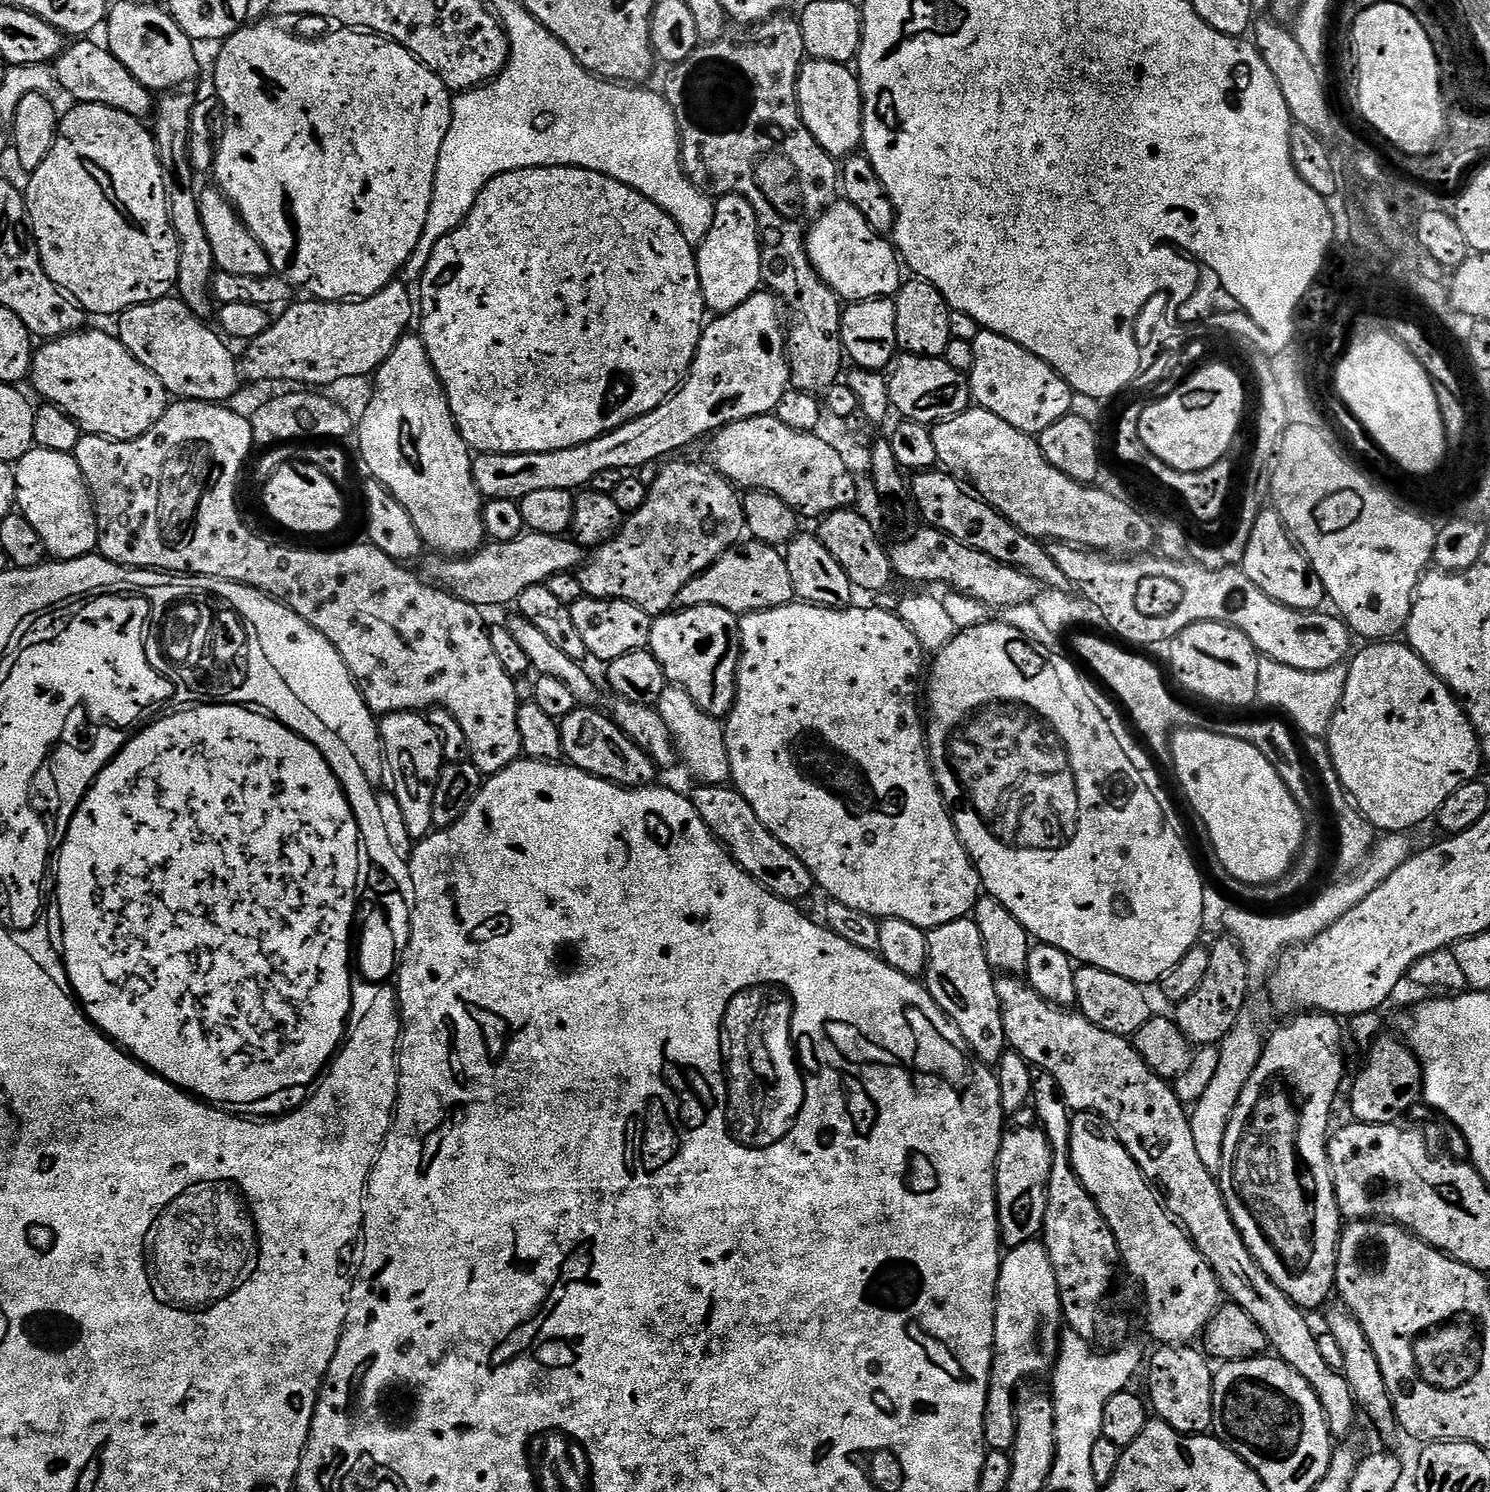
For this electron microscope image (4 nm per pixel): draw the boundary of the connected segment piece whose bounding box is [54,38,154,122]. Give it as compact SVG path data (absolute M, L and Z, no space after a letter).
M80 38L69 43L56 57L54 71L56 84L64 87L73 96L73 101L110 106L114 110L122 110L122 114L130 114L141 122L147 121L153 115L154 92L138 82L138 79L118 62L118 58L109 48L103 43L95 44L92 38Z

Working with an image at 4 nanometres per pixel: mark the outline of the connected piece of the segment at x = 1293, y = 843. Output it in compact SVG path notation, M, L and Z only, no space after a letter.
M1182 728L1172 734L1171 756L1176 776L1212 839L1212 848L1217 856L1215 859L1229 874L1243 883L1262 885L1274 883L1291 870L1304 845L1305 809L1292 797L1276 767L1266 762L1266 758L1262 758L1250 742L1201 728Z

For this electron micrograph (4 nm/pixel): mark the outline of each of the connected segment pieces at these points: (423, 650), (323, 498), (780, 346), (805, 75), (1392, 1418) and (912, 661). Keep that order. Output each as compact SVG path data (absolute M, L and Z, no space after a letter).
M177 399L169 403L167 410L162 414L162 418L158 418L155 426L146 430L146 434L133 440L108 440L105 436L81 435L74 455L88 484L88 493L92 495L96 510L99 555L115 564L123 564L125 568L207 576L213 580L233 580L236 584L255 588L257 592L262 592L273 600L280 601L290 610L294 610L294 614L301 616L311 628L319 630L336 647L342 662L346 662L346 666L351 670L352 680L359 686L366 706L377 717L389 716L391 712L423 713L425 710L444 708L458 722L458 726L462 726L462 731L466 734L471 763L476 765L479 772L495 774L510 766L515 760L521 759L516 721L520 704L515 698L514 677L506 670L502 670L502 662L498 662L494 654L494 646L490 646L490 628L489 625L484 625L485 613L470 602L445 592L443 588L438 588L431 582L425 582L419 575L416 577L414 573L407 572L404 569L407 567L403 563L382 554L382 550L378 550L373 544L361 542L361 544L352 544L349 548L340 548L337 552L307 552L304 548L283 548L280 544L271 544L270 541L255 536L244 525L244 520L240 517L240 508L236 505L236 483L239 482L240 471L243 470L244 463L247 462L248 455L252 451L254 451L254 445L251 419L240 412L231 412L223 403L206 400Z
M295 462L280 464L276 473L264 484L264 508L284 528L292 532L309 532L320 536L332 532L344 520L344 496L341 485L323 473L314 464Z
M761 290L746 298L742 306L709 319L683 384L667 402L590 442L549 452L477 455L472 473L481 496L485 501L518 502L537 490L584 490L591 485L594 474L602 474L602 470L640 470L636 468L671 457L676 454L671 452L694 443L699 436L715 434L739 420L775 413L778 402L790 391L786 328L780 325L780 312L777 297Z
M805 59L800 66L796 97L802 122L810 134L834 158L847 158L864 143L864 103L857 73L849 65Z
M1343 1306L1329 1307L1327 1335L1333 1336L1342 1350L1344 1377L1350 1382L1352 1397L1357 1405L1376 1423L1376 1428L1384 1436L1392 1436L1398 1432L1396 1411L1392 1405L1390 1394L1386 1390L1386 1378L1382 1378L1382 1366L1378 1366L1378 1358L1374 1358L1374 1350L1370 1350L1370 1340L1362 1330L1360 1323L1353 1318L1351 1312Z
M793 602L782 606L781 608L771 608L765 612L747 612L744 616L739 617L740 621L740 668L736 671L736 704L732 707L732 712L727 716L724 724L724 737L726 738L726 750L730 754L730 770L732 771L731 783L736 791L742 794L742 798L746 798L746 802L750 802L750 806L754 810L754 814L758 814L758 818L762 822L762 826L766 826L766 830L770 830L770 834L774 834L774 838L778 838L778 842L782 842L782 846L786 846L795 856L804 863L806 870L810 870L815 887L825 892L826 897L833 901L848 906L852 910L860 911L864 915L873 916L880 920L889 920L890 918L902 918L902 922L910 922L914 926L931 930L938 926L946 926L946 922L954 922L955 920L963 920L973 915L977 900L982 895L982 885L980 875L974 865L972 859L968 857L968 851L964 849L964 844L960 840L960 835L956 829L955 822L952 821L952 813L948 810L948 804L941 794L940 788L936 784L936 779L932 773L932 764L928 760L928 742L926 739L926 720L922 715L922 688L916 683L921 683L922 677L926 672L926 653L920 639L914 634L914 630L910 630L910 626L906 626L906 622L902 622L902 618L896 615L895 611L884 608L856 608L857 606L849 606L847 608L820 608L816 604L806 604L803 602Z

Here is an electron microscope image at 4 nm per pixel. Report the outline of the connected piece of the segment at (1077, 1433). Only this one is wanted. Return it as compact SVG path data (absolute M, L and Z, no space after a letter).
M1070 1330L1061 1335L1060 1356L1050 1373L1050 1395L1056 1411L1056 1457L1053 1473L1087 1474L1090 1470L1090 1454L1094 1451L1094 1442L1101 1438L1102 1410L1106 1410L1106 1402L1110 1402L1114 1394L1125 1391L1131 1385L1128 1383L1131 1382L1132 1375L1139 1368L1141 1371L1142 1361L1145 1359L1144 1352L1138 1345L1127 1344L1101 1354L1094 1350L1093 1345L1078 1338L1078 1334Z

